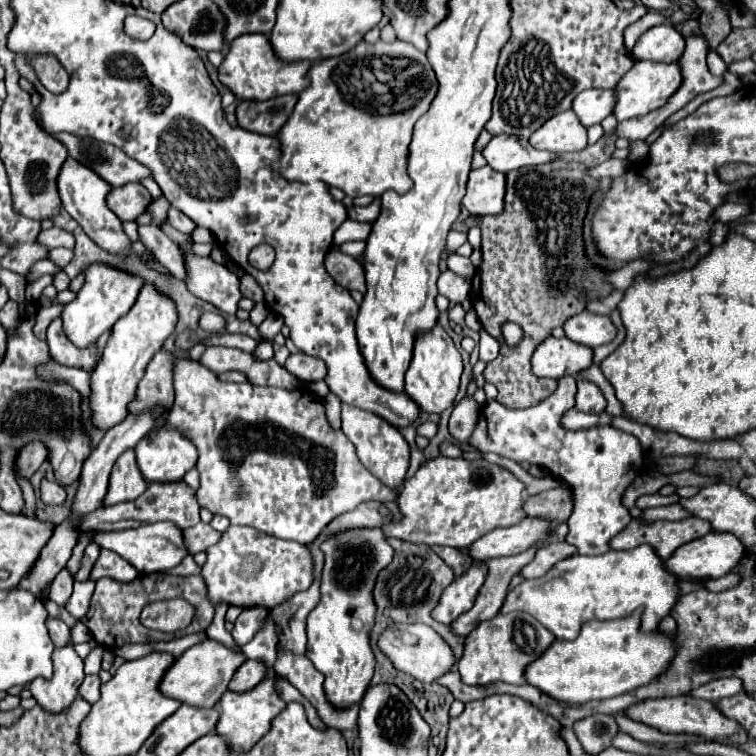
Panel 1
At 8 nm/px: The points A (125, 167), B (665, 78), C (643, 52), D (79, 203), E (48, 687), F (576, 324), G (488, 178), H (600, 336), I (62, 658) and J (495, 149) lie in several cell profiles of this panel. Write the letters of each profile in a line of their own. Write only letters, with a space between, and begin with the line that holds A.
A
B
C
D
E I
F H
G
J

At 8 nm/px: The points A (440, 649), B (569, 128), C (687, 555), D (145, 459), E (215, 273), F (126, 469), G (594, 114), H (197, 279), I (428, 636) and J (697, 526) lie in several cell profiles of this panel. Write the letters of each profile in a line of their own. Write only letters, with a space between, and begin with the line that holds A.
A I
B
C
D
E H
F
G
J

